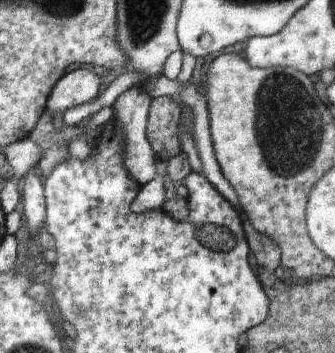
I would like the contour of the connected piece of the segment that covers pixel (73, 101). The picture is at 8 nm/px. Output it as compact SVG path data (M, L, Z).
M81 67L71 69L54 85L48 97L46 112L51 114L51 117L55 117L57 113L64 114L70 107L79 107L79 105L92 102L100 94L102 88L101 77L97 76L93 71Z

